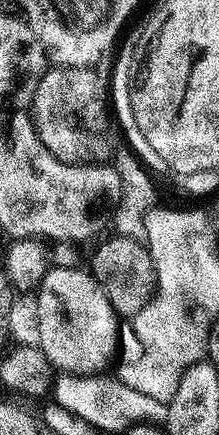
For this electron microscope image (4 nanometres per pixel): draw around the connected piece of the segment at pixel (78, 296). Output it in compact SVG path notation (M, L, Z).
M47 267L34 300L34 316L38 319L36 344L59 373L90 376L105 373L110 359L112 364L119 355L120 317L93 276L79 268Z

